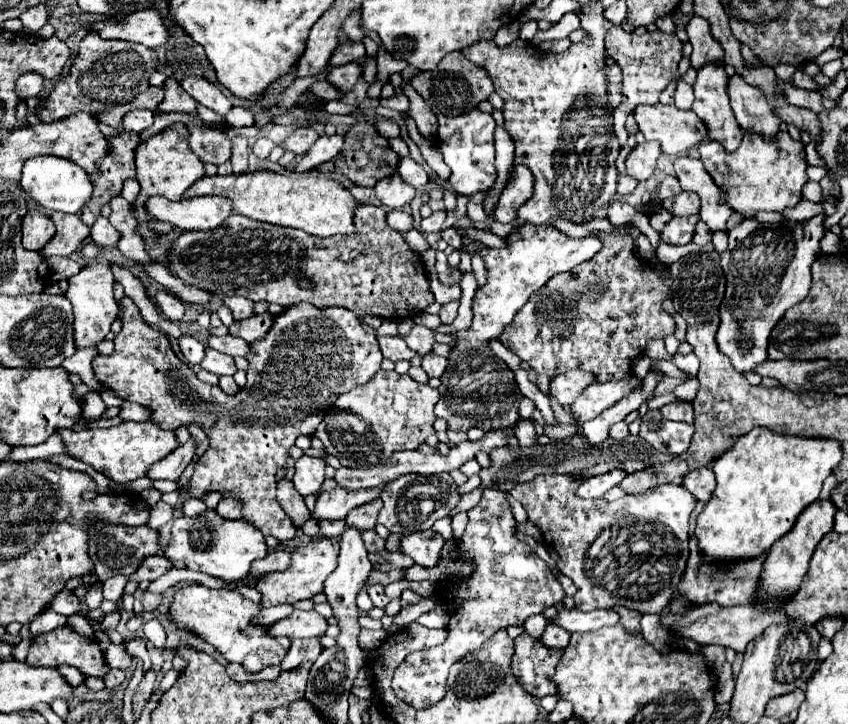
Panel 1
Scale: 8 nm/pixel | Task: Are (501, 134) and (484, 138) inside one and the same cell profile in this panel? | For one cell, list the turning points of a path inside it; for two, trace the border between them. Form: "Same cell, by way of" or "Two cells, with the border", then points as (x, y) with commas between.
Two cells, with the border (489, 192), (497, 179), (494, 145), (494, 133), (497, 127)

